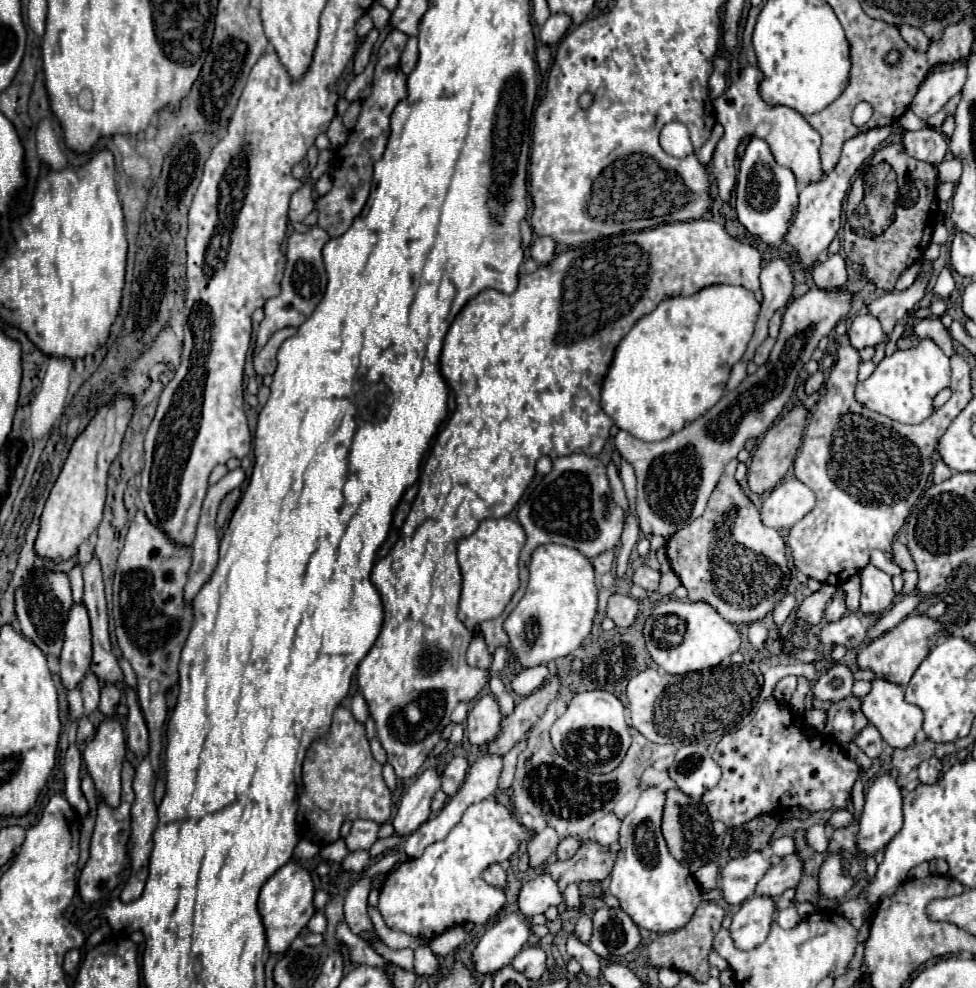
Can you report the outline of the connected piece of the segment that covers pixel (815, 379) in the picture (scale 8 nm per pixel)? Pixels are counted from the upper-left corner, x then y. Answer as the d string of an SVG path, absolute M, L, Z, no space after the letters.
M816 371L806 383L804 383L804 389L806 389L806 395L812 395L814 391L818 391L824 383L824 377L822 377L822 371Z

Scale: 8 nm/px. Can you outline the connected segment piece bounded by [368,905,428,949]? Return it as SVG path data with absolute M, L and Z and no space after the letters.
M368 905L368 915L370 915L370 921L374 925L374 931L376 935L390 947L390 949L404 949L404 947L410 947L410 949L416 949L416 947L422 947L422 945L428 945L428 941L422 941L418 937L412 937L412 935L406 935L406 933L398 933L398 931L392 931L384 925L384 919L380 917L378 909L376 907L370 907Z

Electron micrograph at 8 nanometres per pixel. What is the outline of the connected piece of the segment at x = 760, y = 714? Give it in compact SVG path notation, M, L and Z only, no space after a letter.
M768 697L748 725L718 741L712 757L722 769L722 777L714 789L704 793L712 821L722 821L732 829L758 815L776 813L778 807L802 807L816 813L848 805L860 767L832 739L810 737L792 715L794 711L786 703Z

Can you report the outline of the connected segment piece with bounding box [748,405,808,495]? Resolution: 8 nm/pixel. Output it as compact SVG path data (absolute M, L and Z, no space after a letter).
M796 405L794 409L790 409L762 439L762 443L758 445L756 453L752 455L752 463L748 467L748 487L752 493L762 495L766 491L772 491L776 487L776 483L788 473L788 469L792 467L794 459L796 459L796 449L800 445L802 439L802 429L806 425L806 415L808 409L802 405Z

